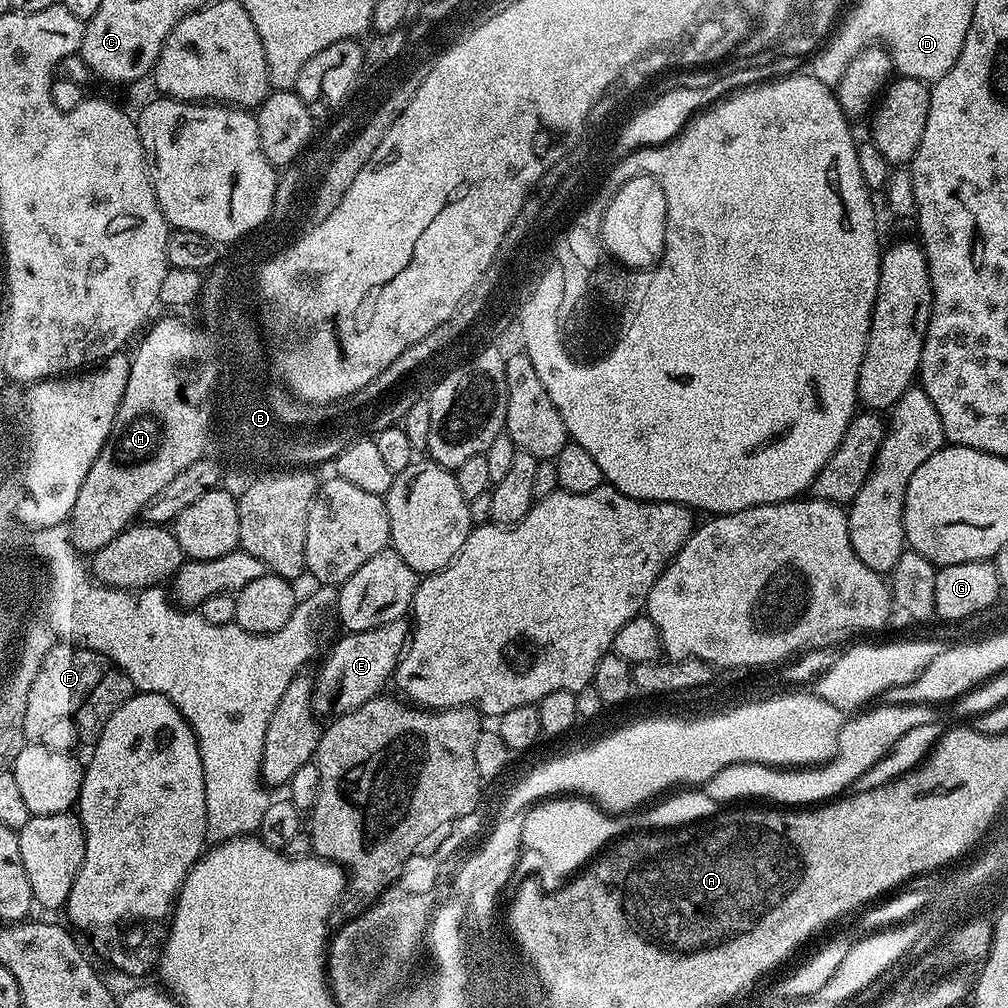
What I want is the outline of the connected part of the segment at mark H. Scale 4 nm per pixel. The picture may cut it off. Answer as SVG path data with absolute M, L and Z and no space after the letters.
M164 315L168 316L153 323L143 333L144 341L136 353L131 353L130 378L114 426L94 466L90 466L78 498L74 498L70 535L72 545L81 554L97 552L106 542L114 542L143 513L162 486L178 478L194 462L205 459L208 435L212 432L212 387L216 384L210 336L179 320L179 315Z

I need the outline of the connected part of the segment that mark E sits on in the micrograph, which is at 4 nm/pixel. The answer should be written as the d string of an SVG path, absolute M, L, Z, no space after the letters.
M401 618L374 630L348 632L328 652L320 673L314 676L314 707L317 717L335 718L370 702L385 691L384 683L393 679L396 664L410 639L410 624Z

